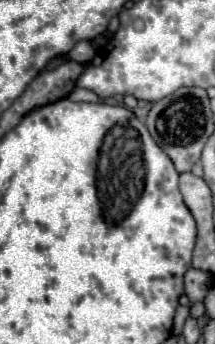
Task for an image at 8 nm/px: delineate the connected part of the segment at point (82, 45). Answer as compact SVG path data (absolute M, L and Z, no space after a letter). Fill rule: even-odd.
M77 42L77 44L67 52L67 58L75 60L75 62L81 62L81 64L89 62L93 56L95 56L95 50L93 50L91 42Z

